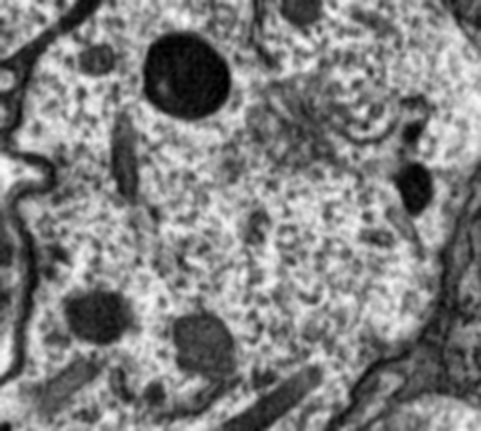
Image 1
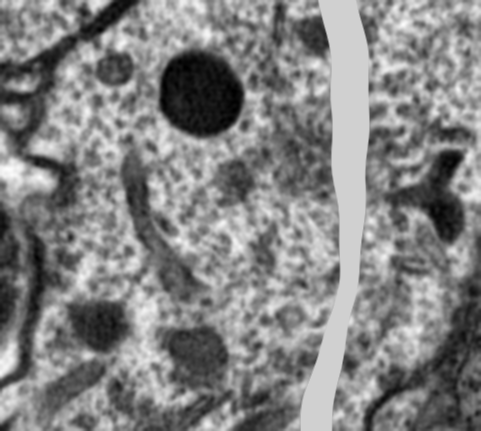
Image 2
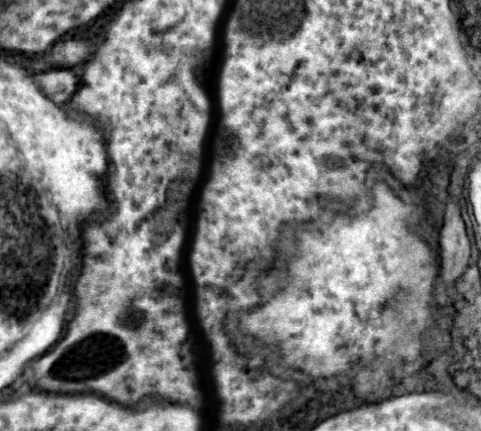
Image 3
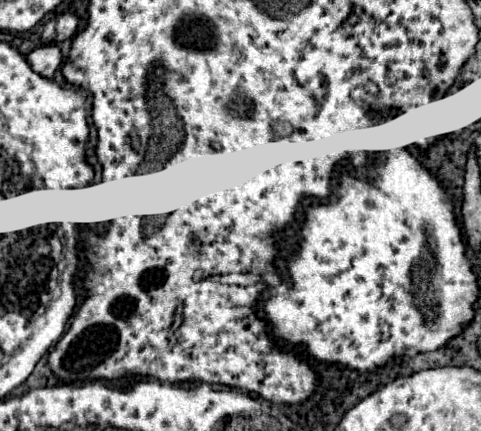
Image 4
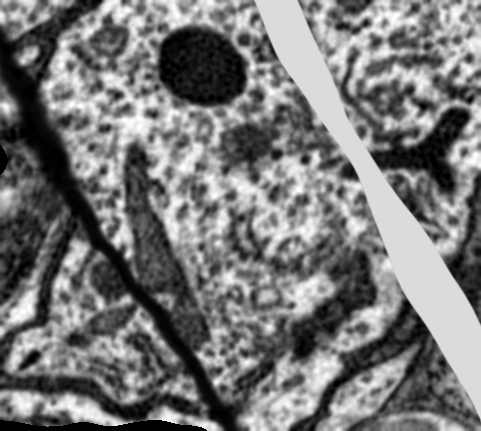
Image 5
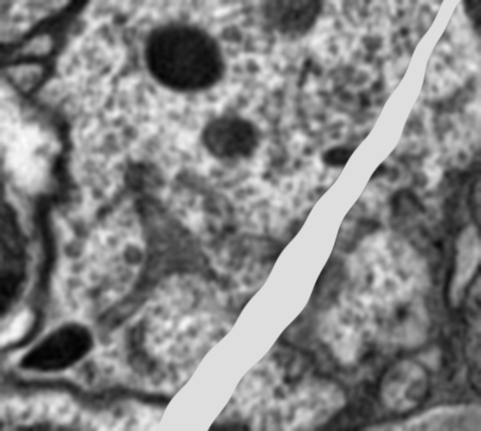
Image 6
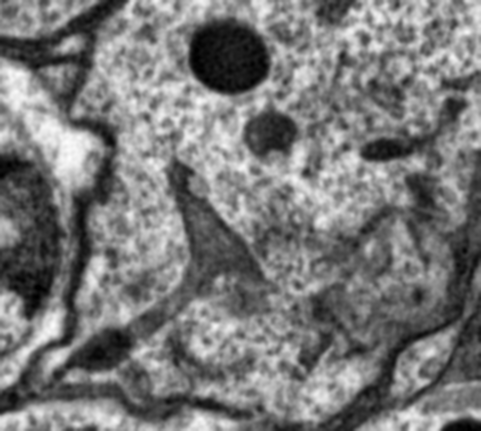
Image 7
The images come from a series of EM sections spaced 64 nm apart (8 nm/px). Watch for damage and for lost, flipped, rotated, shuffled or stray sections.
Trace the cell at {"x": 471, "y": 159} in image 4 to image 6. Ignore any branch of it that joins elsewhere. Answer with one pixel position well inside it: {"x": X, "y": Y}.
{"x": 469, "y": 248}

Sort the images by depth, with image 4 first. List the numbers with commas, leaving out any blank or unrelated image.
4, 3, 6, 7, 5, 2, 1

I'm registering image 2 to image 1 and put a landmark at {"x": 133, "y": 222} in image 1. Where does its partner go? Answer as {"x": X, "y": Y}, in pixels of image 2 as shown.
{"x": 141, "y": 232}

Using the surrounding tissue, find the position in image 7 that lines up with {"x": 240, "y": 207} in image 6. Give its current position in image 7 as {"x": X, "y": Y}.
{"x": 283, "y": 205}

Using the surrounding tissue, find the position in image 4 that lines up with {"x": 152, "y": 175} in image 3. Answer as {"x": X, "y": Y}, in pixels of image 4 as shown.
{"x": 131, "y": 134}

